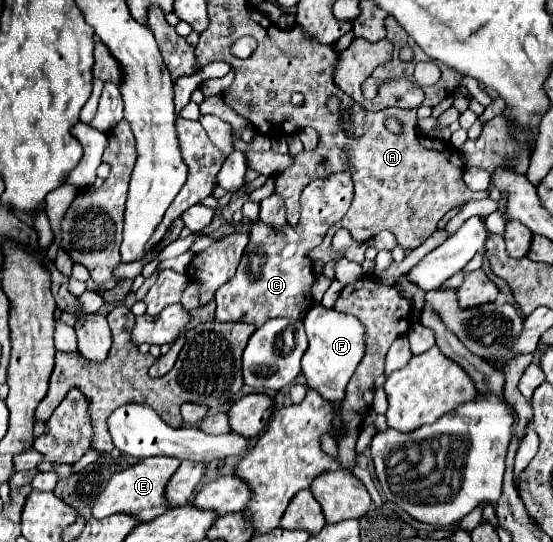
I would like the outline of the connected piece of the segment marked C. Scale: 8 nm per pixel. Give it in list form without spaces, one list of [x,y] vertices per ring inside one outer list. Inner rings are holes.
[[[332,173],[324,179],[310,181],[304,189],[302,217],[296,227],[286,225],[272,229],[260,219],[254,221],[236,275],[216,291],[216,321],[246,321],[260,327],[272,317],[304,319],[308,313],[310,287],[316,279],[308,253],[316,247],[314,239],[322,241],[326,231],[346,215],[352,195],[354,185],[350,173]]]

